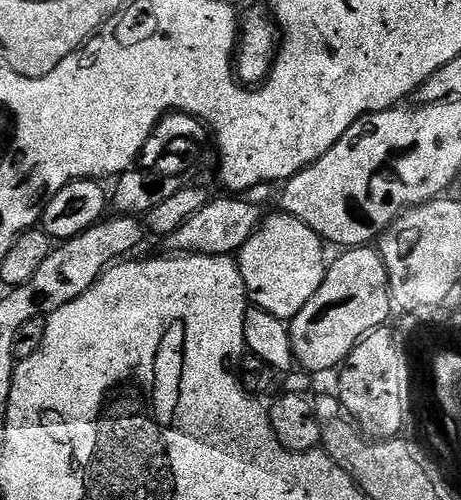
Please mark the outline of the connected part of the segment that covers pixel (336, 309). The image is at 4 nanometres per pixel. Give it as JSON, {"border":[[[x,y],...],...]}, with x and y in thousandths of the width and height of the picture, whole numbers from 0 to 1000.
{"border":[[[755,496],[735,510],[716,524],[688,586],[627,646],[638,720],[679,746],[729,740],[746,728],[790,672],[844,642],[855,616],[842,542],[816,496]]]}

